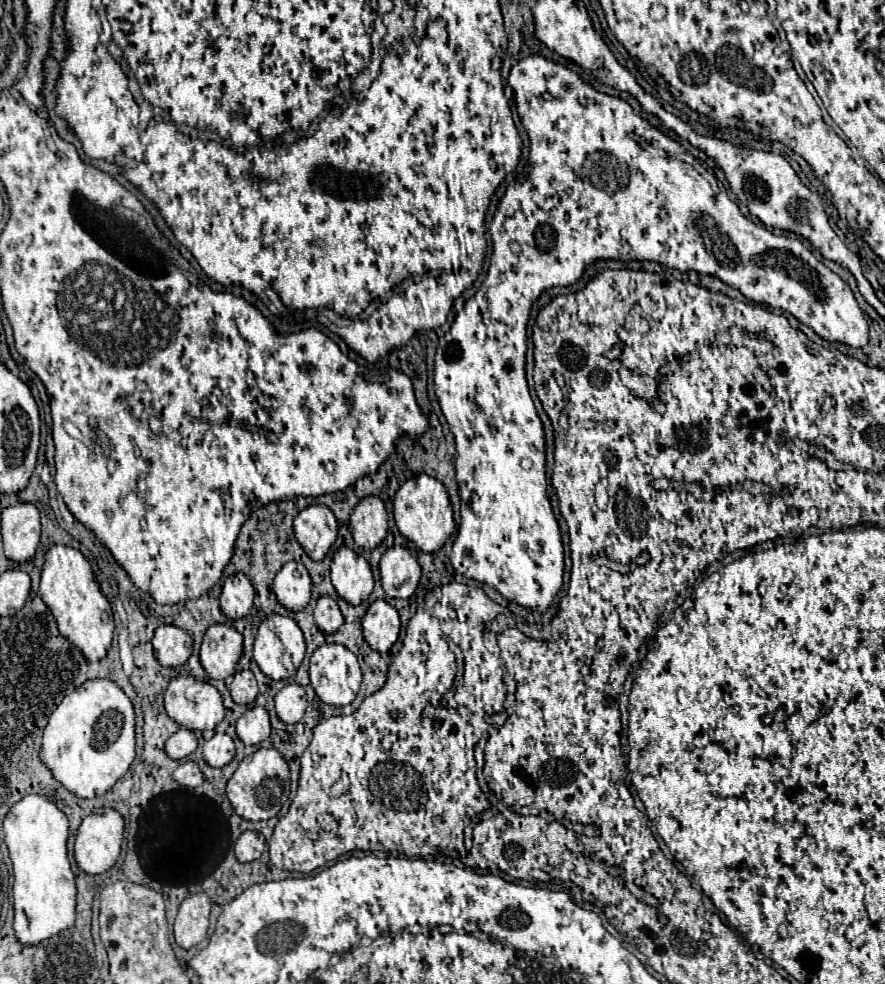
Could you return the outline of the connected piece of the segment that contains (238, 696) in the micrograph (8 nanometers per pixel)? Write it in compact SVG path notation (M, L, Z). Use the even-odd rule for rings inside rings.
M249 669L235 673L235 679L233 679L229 689L231 689L231 697L237 705L251 705L259 693L255 675Z

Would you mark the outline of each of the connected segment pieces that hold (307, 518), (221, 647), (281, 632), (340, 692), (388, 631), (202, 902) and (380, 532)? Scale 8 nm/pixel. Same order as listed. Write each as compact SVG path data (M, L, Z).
M311 505L303 509L295 521L295 539L313 561L323 561L337 539L337 519L325 505Z
M211 625L201 643L201 665L211 679L227 679L243 653L243 637L227 625Z
M269 615L261 621L257 637L255 637L255 651L253 657L259 665L259 669L273 681L281 681L281 679L289 679L297 673L303 657L305 657L305 639L303 633L299 629L299 625L291 619L291 617L283 617L283 615Z
M321 645L311 655L309 677L317 697L333 707L353 703L361 685L357 657L343 645Z
M375 601L363 617L363 639L371 649L385 653L399 637L399 613L387 601Z
M199 893L187 897L177 913L173 933L175 941L183 949L191 949L207 939L207 927L209 927L209 897Z
M365 497L351 513L351 533L361 549L375 549L387 535L387 511L379 497Z

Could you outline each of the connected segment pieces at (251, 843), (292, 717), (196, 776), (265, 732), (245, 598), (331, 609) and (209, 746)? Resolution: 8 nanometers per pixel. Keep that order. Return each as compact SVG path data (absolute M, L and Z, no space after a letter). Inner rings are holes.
M245 831L235 843L235 857L239 863L249 863L261 857L265 849L265 839L261 833L255 831Z
M287 685L275 695L275 709L277 717L287 725L297 725L307 707L307 695L301 685Z
M185 761L175 769L173 779L175 779L175 783L179 783L183 787L193 787L195 789L203 783L203 773L199 771L199 767L193 761Z
M263 707L247 709L237 721L237 737L245 745L257 745L257 743L265 741L269 737L269 733L271 733L269 715Z
M235 573L233 577L225 579L221 591L221 611L227 619L243 619L249 615L253 607L253 587L243 573Z
M327 595L319 597L319 601L317 601L317 607L315 607L315 625L325 635L333 635L343 625L343 615L341 615L337 603L331 597L327 597Z
M215 733L203 745L203 759L213 769L225 767L227 763L231 763L233 757L235 757L235 745L233 745L233 739L229 735L225 735L225 733Z

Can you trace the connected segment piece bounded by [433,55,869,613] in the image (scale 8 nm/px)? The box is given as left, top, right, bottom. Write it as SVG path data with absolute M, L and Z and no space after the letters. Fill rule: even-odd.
M531 55L519 61L511 73L509 73L509 85L513 87L515 95L515 105L517 113L521 117L521 125L527 131L531 151L529 151L529 165L531 171L525 179L525 183L508 186L497 213L493 217L493 223L489 227L491 239L493 239L493 255L491 255L491 265L485 281L477 289L477 293L465 301L464 307L456 314L455 321L445 337L439 339L437 345L437 355L435 355L435 371L433 371L433 383L435 383L435 395L439 399L439 405L443 409L443 415L449 423L449 429L455 435L455 445L457 445L457 459L455 459L455 469L457 469L457 483L459 483L459 495L461 495L461 523L457 531L457 539L453 543L449 561L455 567L457 573L475 579L479 583L495 587L507 601L517 603L523 609L529 609L529 613L543 613L549 609L553 599L557 597L561 585L563 585L563 543L561 543L561 531L559 523L553 515L549 497L547 497L547 477L545 477L545 433L543 433L543 423L535 411L533 399L527 389L527 379L525 379L525 351L527 351L527 321L531 313L531 305L541 297L541 293L549 287L569 287L581 279L585 269L601 259L619 259L621 247L627 243L631 245L629 259L637 261L655 261L659 265L667 265L669 269L679 269L681 273L685 271L697 271L701 275L711 275L727 283L729 287L741 291L747 299L755 303L765 303L771 307L777 307L785 313L791 313L797 321L803 325L811 327L821 339L825 341L837 341L845 343L849 347L865 347L869 343L869 327L867 327L867 317L861 311L853 291L849 285L835 275L831 269L827 269L815 255L795 237L787 235L775 235L763 227L757 227L753 221L745 219L739 211L739 207L729 199L725 187L717 185L717 179L713 173L705 169L703 163L699 163L693 155L689 155L677 141L667 137L665 133L657 131L651 127L647 121L639 119L633 109L619 97L605 95L601 91L595 91L589 83L585 83L577 73L571 69L553 63L541 55ZM659 211L667 211L667 219L659 219Z

